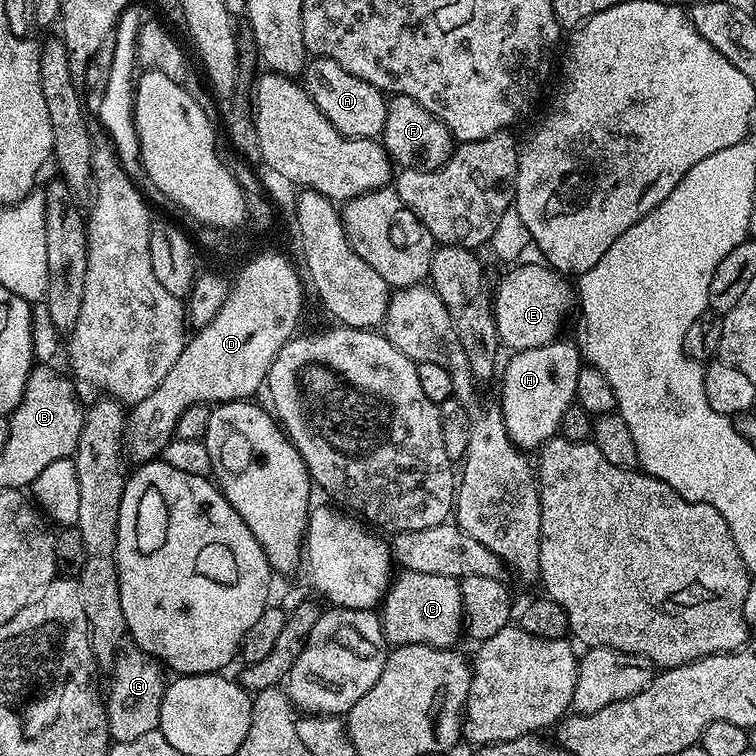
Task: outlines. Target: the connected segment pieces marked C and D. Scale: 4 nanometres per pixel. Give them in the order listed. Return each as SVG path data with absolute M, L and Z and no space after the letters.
M401 571L388 585L388 593L382 601L382 623L384 638L389 645L397 644L425 644L435 648L452 648L455 640L462 636L462 621L464 607L460 593L460 581L446 578L442 574L418 574L417 572Z
M257 251L255 255L248 261L249 264L241 270L236 276L236 281L231 281L228 297L226 302L221 306L218 314L214 316L212 321L202 329L199 329L195 333L196 337L189 339L184 345L182 354L178 354L178 362L174 362L174 366L170 366L170 370L166 373L166 378L162 378L162 382L158 382L158 386L154 390L154 394L150 394L150 398L142 398L142 402L131 405L130 411L126 416L126 431L124 433L124 451L129 461L133 460L133 465L139 466L141 464L147 464L149 460L155 460L163 453L165 446L174 438L176 430L176 423L178 418L182 416L184 411L190 406L195 404L207 404L209 406L215 406L217 404L224 404L227 400L247 400L255 397L255 392L265 387L268 371L270 366L274 362L274 358L280 351L283 350L285 344L292 339L294 333L297 331L296 323L300 320L300 311L304 308L304 288L300 285L300 276L296 273L296 268L292 265L292 260L288 256L283 256L280 252L260 252Z

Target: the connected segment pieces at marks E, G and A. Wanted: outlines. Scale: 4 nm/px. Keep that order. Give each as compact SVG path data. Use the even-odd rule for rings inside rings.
M517 263L504 277L500 280L500 285L495 285L494 299L492 301L492 313L496 319L496 329L498 330L498 338L501 345L505 349L511 350L513 353L522 350L530 350L537 348L543 344L551 344L553 340L561 335L560 327L564 324L564 319L568 316L568 311L574 308L574 288L572 288L567 279L561 273L555 272L543 263L524 264Z
M125 643L116 653L116 661L110 669L112 685L106 688L108 731L115 743L134 742L134 738L142 738L142 734L150 734L159 729L166 687L163 671L165 669L155 656L134 643Z
M312 56L305 63L302 83L318 110L326 114L330 126L334 126L334 130L338 130L343 136L363 140L383 137L388 100L379 88L370 86L370 82L362 82L362 78L354 78L350 70L342 70L338 62L325 56Z

